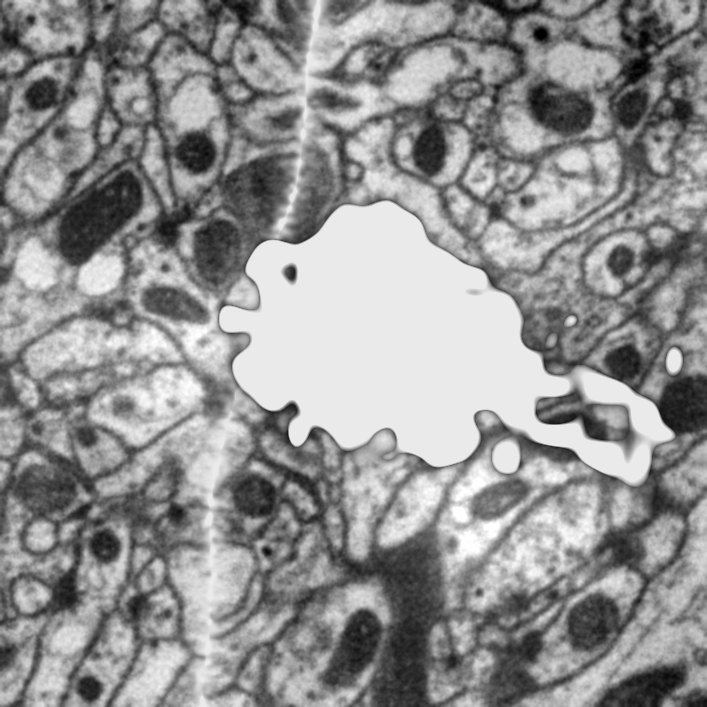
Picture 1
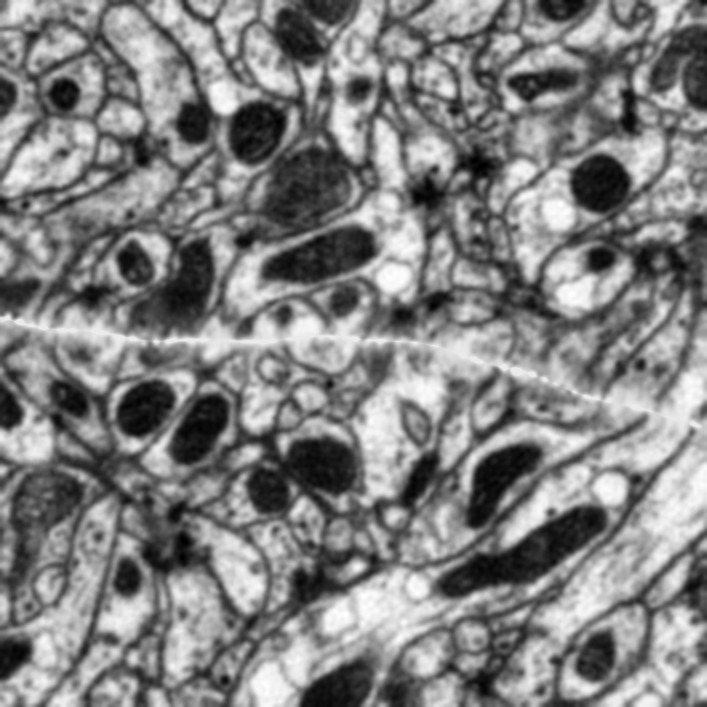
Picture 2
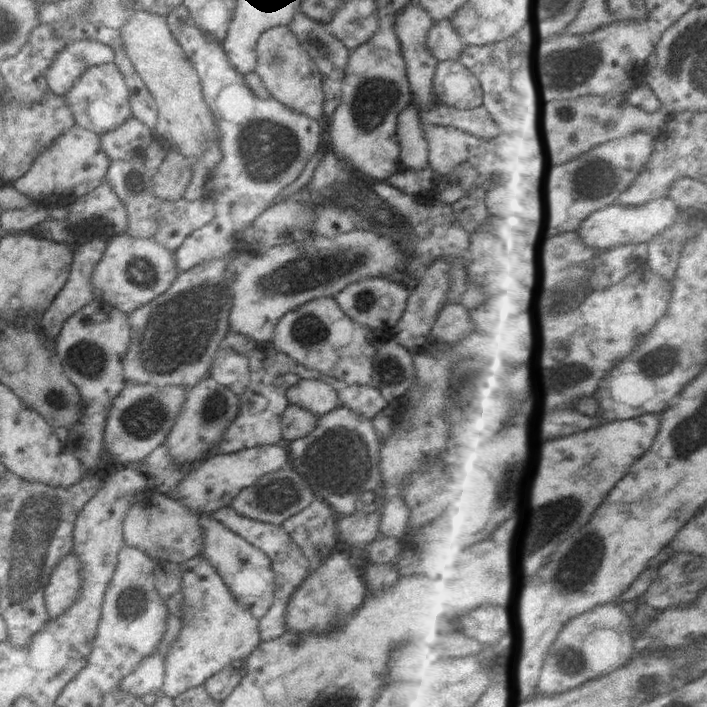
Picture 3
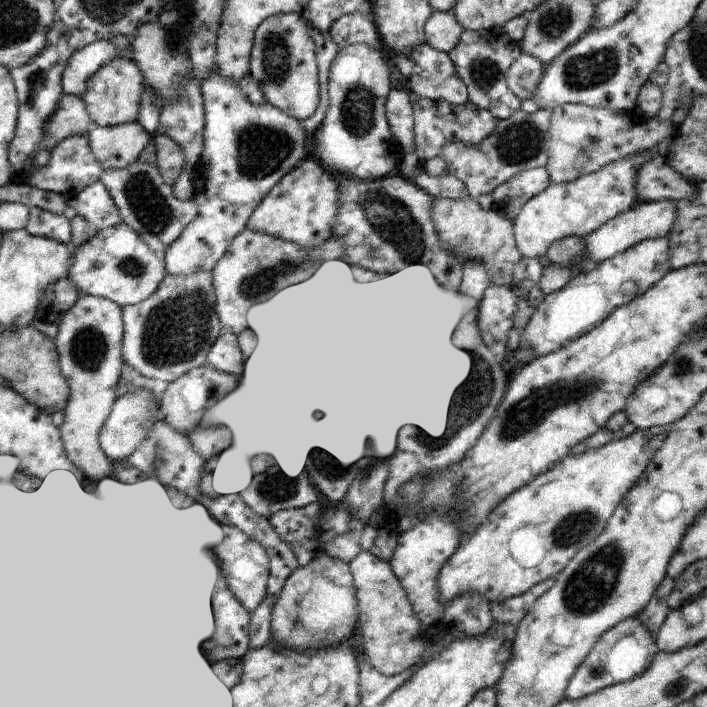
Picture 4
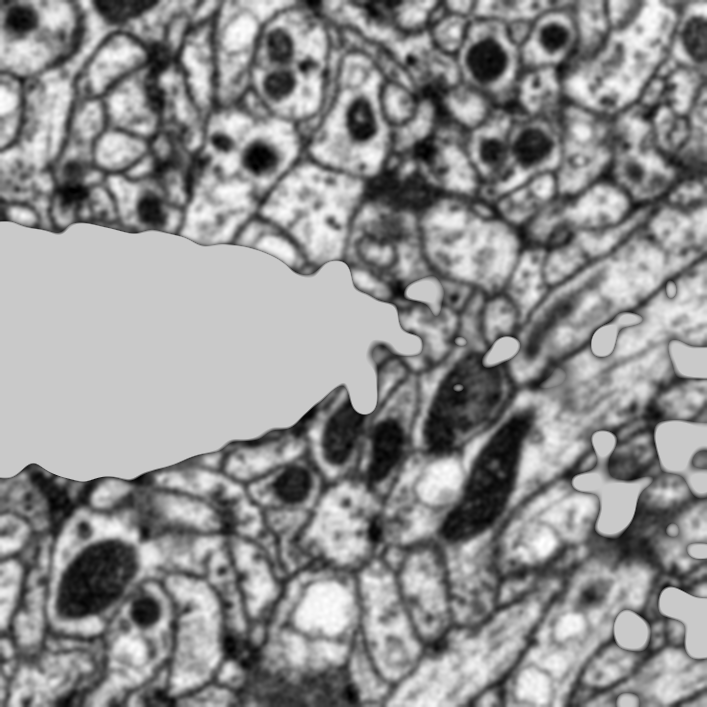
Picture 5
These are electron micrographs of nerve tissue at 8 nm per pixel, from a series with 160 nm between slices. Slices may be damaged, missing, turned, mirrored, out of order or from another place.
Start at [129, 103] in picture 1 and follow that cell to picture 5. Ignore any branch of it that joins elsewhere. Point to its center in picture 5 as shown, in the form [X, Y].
[116, 151]

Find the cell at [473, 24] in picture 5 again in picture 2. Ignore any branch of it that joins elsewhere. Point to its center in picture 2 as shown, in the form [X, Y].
[481, 104]

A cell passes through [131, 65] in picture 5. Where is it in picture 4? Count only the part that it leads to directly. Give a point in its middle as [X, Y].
[87, 62]

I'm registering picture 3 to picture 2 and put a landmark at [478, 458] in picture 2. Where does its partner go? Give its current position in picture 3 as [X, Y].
[494, 451]

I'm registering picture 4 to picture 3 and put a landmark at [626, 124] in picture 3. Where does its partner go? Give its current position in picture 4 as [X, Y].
[635, 130]

